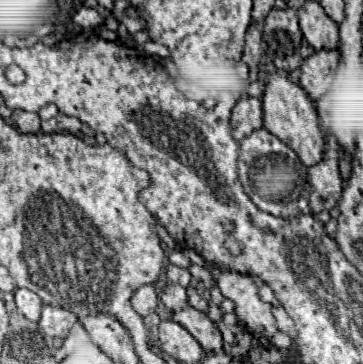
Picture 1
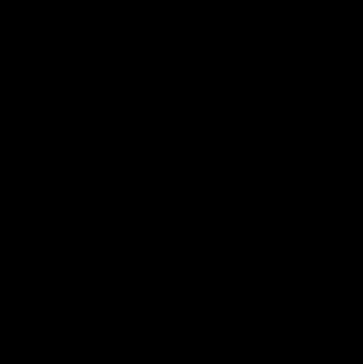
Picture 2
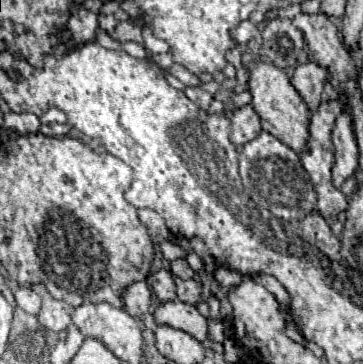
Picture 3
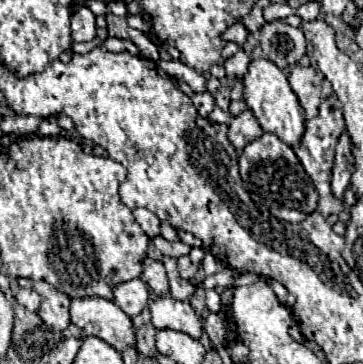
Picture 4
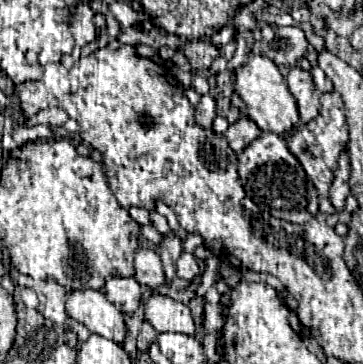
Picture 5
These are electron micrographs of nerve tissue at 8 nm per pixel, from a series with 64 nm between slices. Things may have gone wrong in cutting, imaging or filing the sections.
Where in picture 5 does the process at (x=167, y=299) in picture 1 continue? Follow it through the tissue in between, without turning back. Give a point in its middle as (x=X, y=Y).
(x=149, y=271)

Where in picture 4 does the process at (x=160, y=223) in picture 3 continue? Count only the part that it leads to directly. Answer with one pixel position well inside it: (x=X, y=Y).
(x=151, y=223)

